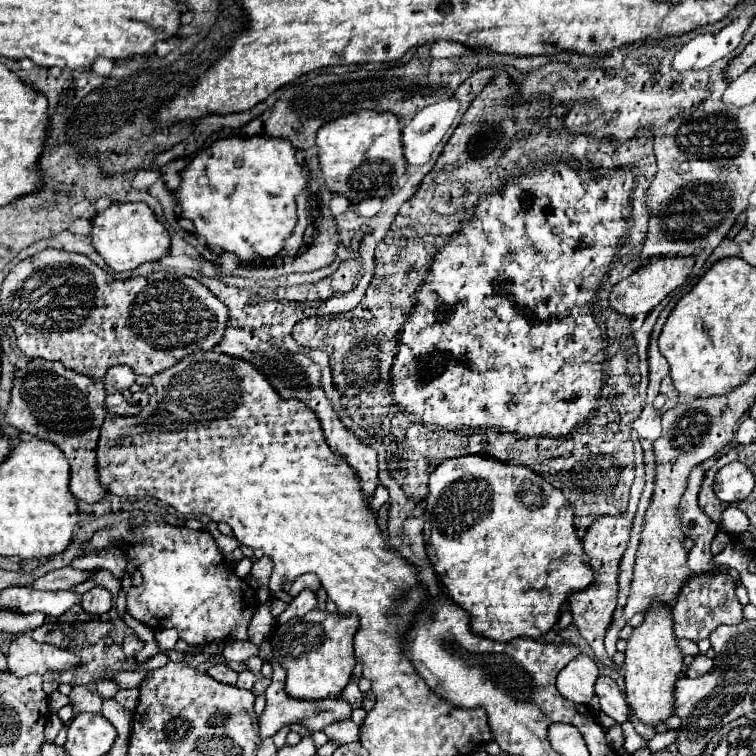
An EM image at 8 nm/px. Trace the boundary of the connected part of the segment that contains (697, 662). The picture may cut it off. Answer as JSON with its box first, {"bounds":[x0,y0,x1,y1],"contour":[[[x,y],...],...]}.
{"bounds":[687,654,713,678],"contour":[[[697,654],[695,656],[695,660],[693,660],[693,664],[689,666],[689,670],[687,670],[687,676],[689,678],[697,678],[697,676],[703,676],[703,674],[707,674],[707,672],[711,672],[713,670],[713,660],[711,658],[707,658],[705,654]]]}

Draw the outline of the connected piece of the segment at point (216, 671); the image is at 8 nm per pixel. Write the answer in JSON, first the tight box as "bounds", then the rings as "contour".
{"bounds":[207,664,237,684],"contour":[[[215,664],[215,666],[211,666],[211,668],[207,670],[207,674],[213,676],[215,680],[219,680],[219,682],[227,682],[227,684],[235,684],[235,682],[237,682],[237,672],[231,670],[231,668],[225,666],[225,664]]]}

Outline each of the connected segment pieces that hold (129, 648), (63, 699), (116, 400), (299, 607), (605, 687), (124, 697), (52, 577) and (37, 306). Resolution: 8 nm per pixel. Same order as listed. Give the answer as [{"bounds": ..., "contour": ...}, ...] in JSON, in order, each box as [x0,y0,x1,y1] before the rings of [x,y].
[{"bounds":[123,634,145,658],"contour":[[[135,634],[125,636],[125,640],[123,640],[123,652],[127,658],[133,658],[135,654],[139,654],[143,650],[143,646],[145,646],[145,642]]]},{"bounds":[49,690,69,714],"contour":[[[55,690],[55,692],[49,696],[49,710],[51,710],[53,714],[57,714],[57,710],[59,710],[61,706],[65,706],[65,704],[69,704],[69,696],[63,696],[59,690]]]},{"bounds":[105,394,141,416],"contour":[[[122,394],[108,395],[105,401],[105,409],[111,414],[121,416],[135,416],[141,411],[140,406],[133,406],[126,402]]]},{"bounds":[275,590,317,626],"contour":[[[303,590],[297,598],[293,598],[293,600],[289,602],[289,606],[285,608],[285,612],[279,614],[279,616],[275,618],[275,626],[281,626],[281,624],[285,624],[285,620],[291,620],[291,618],[305,616],[307,612],[315,610],[315,606],[317,606],[315,592],[311,592],[311,590]]]},{"bounds":[595,676,629,724],"contour":[[[599,676],[595,682],[595,692],[599,696],[601,712],[611,716],[617,724],[629,720],[629,706],[625,702],[625,694],[617,686],[617,682],[609,676]]]},{"bounds":[115,688,139,710],"contour":[[[131,688],[131,690],[119,690],[117,692],[117,696],[115,696],[115,700],[123,706],[123,708],[127,708],[127,710],[135,710],[137,708],[137,696],[139,696],[139,690],[137,688]]]},{"bounds":[23,566,89,590],"contour":[[[65,566],[65,568],[59,568],[59,570],[47,572],[45,576],[25,584],[23,588],[31,588],[31,590],[69,590],[71,586],[81,584],[87,578],[89,578],[89,572]]]},{"bounds":[1,248,229,382],"contour":[[[47,248],[21,260],[7,274],[1,286],[1,304],[3,310],[9,312],[9,324],[15,332],[17,348],[25,356],[61,360],[65,368],[97,382],[103,380],[105,372],[115,364],[127,364],[139,376],[153,376],[197,348],[211,350],[217,340],[221,340],[229,318],[225,304],[221,304],[219,298],[195,278],[179,276],[175,272],[155,272],[149,276],[117,280],[87,256],[55,248]]]}]

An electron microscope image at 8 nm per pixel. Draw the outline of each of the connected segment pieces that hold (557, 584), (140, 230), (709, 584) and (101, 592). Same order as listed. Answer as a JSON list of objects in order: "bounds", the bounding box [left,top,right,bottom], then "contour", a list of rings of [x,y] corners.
[{"bounds":[423,456,593,642],"contour":[[[491,456],[449,458],[429,478],[423,516],[429,524],[431,550],[427,554],[433,570],[453,602],[471,616],[471,632],[479,636],[497,642],[539,638],[553,628],[569,594],[585,590],[593,582],[593,570],[585,564],[585,552],[575,534],[573,510],[557,488],[529,468],[503,464]]]},{"bounds":[91,202,171,272],"contour":[[[115,202],[107,210],[99,212],[91,224],[93,224],[91,244],[113,272],[127,272],[145,262],[157,262],[169,250],[171,244],[167,230],[157,222],[151,208],[143,202],[137,204]]]},{"bounds":[671,574,743,642],"contour":[[[727,574],[697,576],[681,590],[677,604],[671,610],[675,636],[699,642],[699,640],[707,638],[721,624],[739,624],[743,620],[741,610],[743,610],[743,606],[735,598],[735,584]]]},{"bounds":[81,588,113,616],"contour":[[[93,588],[89,590],[87,594],[83,594],[83,600],[81,600],[81,606],[87,614],[91,616],[101,616],[105,612],[111,610],[113,606],[113,596],[109,590],[105,588]]]}]

